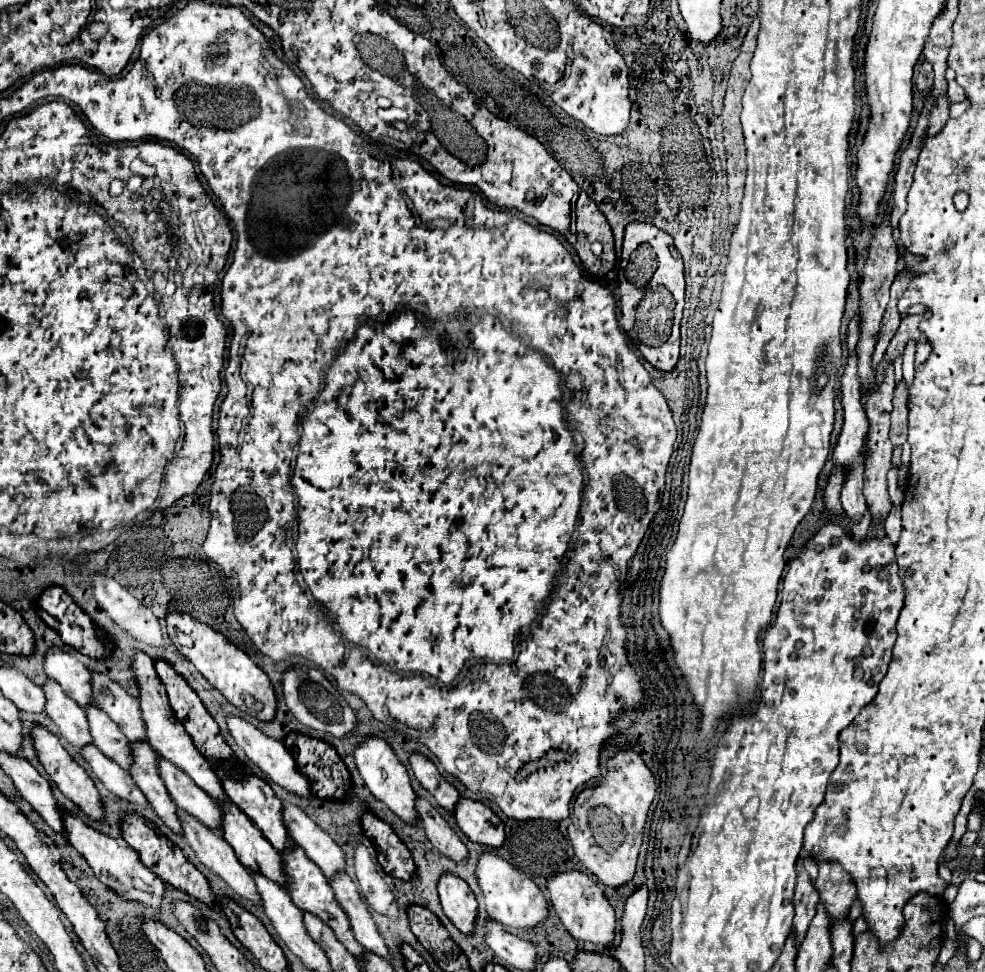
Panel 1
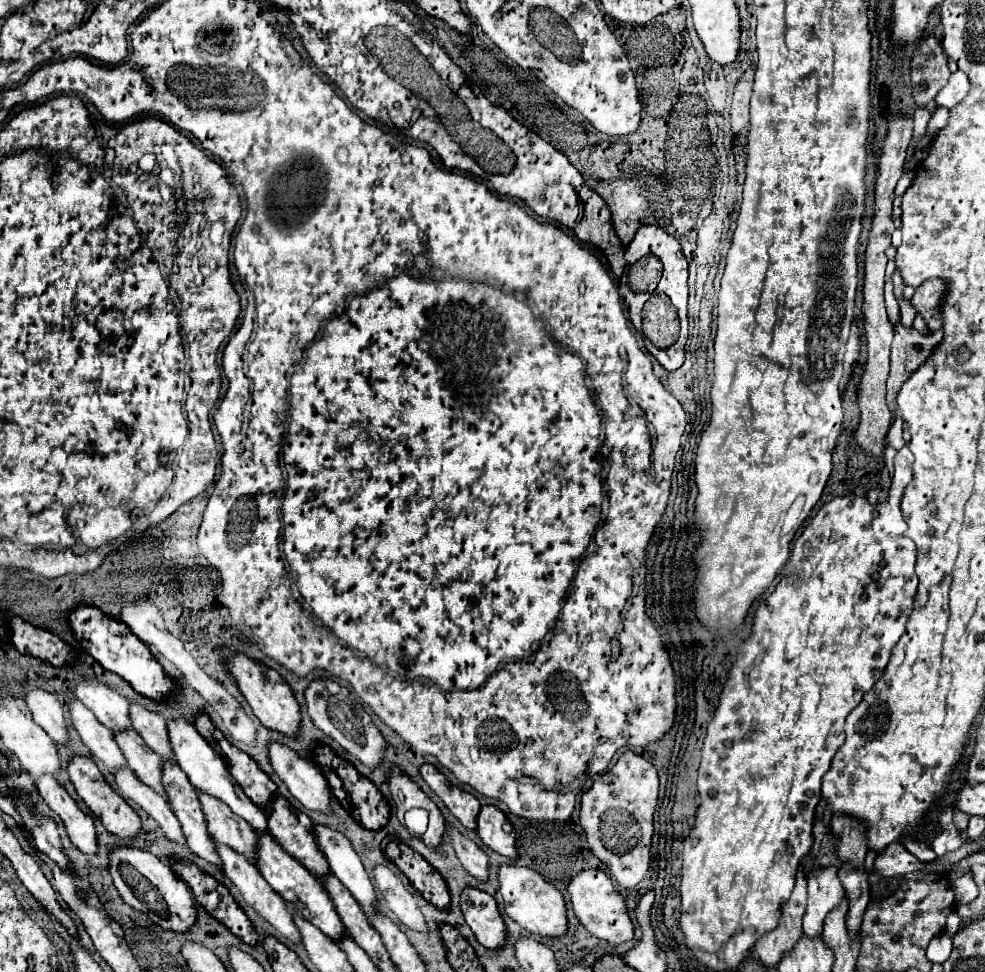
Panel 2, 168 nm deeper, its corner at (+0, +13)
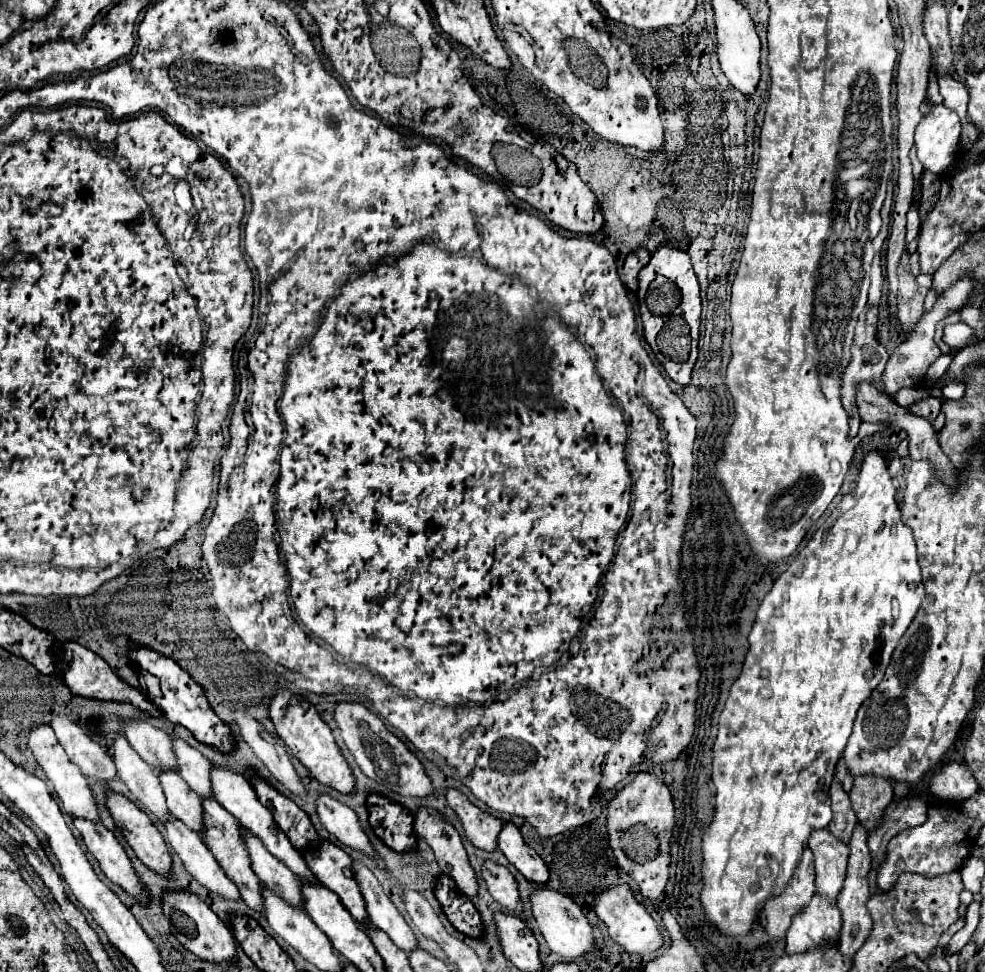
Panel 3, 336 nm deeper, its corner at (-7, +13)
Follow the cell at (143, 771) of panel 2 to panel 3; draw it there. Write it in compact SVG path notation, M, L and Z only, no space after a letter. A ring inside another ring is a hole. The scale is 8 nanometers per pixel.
M157 769L159 781L167 797L169 811L179 817L189 829L201 833L201 797L181 779L181 775L173 769Z

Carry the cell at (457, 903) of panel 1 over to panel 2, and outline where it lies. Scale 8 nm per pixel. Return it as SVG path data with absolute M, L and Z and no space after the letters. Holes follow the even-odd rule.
M466 887L462 893L462 913L480 945L492 951L506 945L506 923L492 895Z

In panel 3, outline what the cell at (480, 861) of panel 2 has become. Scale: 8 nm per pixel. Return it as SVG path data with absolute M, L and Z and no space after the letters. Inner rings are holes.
M483 861L481 865L481 877L487 883L487 889L491 893L491 897L501 903L503 907L511 909L513 913L517 913L521 917L521 901L519 901L519 891L517 891L517 881L515 877L509 873L509 869L497 865L495 861Z

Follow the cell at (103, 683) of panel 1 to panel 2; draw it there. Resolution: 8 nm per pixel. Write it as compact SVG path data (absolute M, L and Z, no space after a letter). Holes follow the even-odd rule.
M130 703L130 717L132 717L132 725L138 731L138 735L146 741L146 745L158 753L162 759L166 761L176 761L174 757L174 749L170 745L170 737L168 737L168 729L166 729L166 719L158 713L150 713L134 703Z

